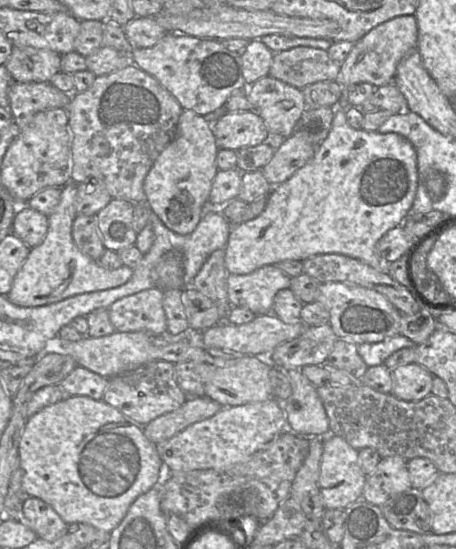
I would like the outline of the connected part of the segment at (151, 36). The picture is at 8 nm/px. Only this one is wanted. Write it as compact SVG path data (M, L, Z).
M135 17L122 27L133 49L150 48L168 33L154 17Z

